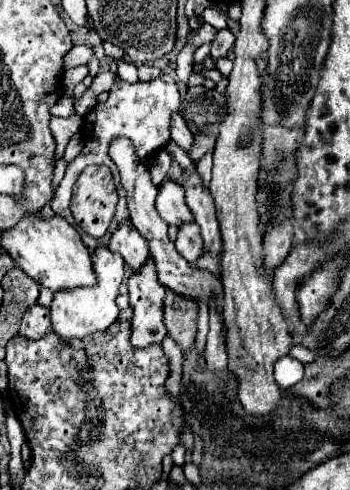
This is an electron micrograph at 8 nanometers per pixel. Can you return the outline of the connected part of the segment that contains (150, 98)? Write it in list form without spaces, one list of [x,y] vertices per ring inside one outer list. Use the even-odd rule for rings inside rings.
[[[161,74],[155,80],[149,82],[137,82],[137,84],[127,84],[119,80],[111,90],[109,90],[109,100],[105,104],[93,106],[85,116],[83,116],[83,128],[81,128],[81,138],[83,138],[83,150],[81,154],[67,166],[65,178],[61,180],[59,188],[55,190],[55,196],[51,200],[51,208],[57,216],[65,218],[71,222],[71,212],[69,212],[69,200],[71,200],[71,190],[77,180],[77,176],[89,166],[89,164],[109,164],[115,182],[119,182],[119,172],[113,160],[109,160],[109,144],[117,136],[125,136],[133,142],[137,158],[149,158],[163,150],[171,136],[169,136],[169,124],[171,124],[171,114],[177,112],[181,106],[179,100],[179,88],[175,80],[167,74]]]

